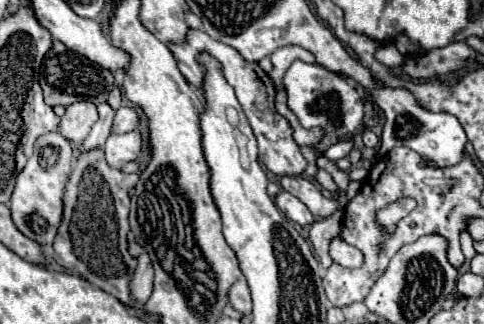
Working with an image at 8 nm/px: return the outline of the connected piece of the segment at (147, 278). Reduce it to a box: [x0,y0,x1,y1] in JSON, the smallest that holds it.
[131,253,153,303]

